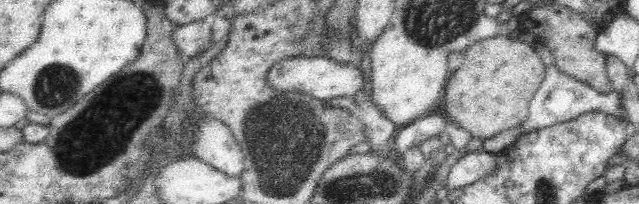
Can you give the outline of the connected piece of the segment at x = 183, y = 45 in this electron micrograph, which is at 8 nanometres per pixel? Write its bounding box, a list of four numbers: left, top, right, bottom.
[172,19,211,61]

